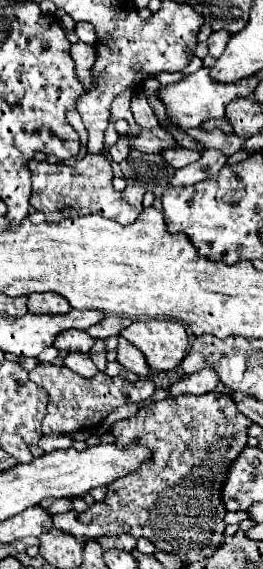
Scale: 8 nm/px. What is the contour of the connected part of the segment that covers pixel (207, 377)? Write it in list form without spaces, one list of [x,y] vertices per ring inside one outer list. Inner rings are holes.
[[[202,369],[196,371],[192,375],[184,375],[180,381],[172,383],[168,393],[170,397],[178,397],[178,395],[204,395],[208,391],[214,391],[214,387],[218,385],[218,377],[212,369]]]

